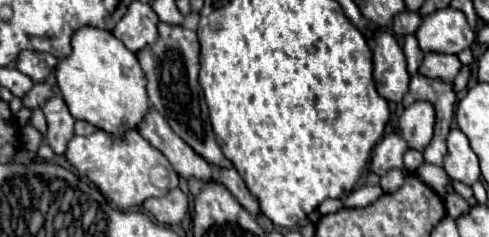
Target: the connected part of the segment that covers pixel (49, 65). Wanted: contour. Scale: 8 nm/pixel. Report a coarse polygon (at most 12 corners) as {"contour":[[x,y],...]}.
{"contour":[[22,50],[16,68],[42,82],[58,60],[46,52]]}

